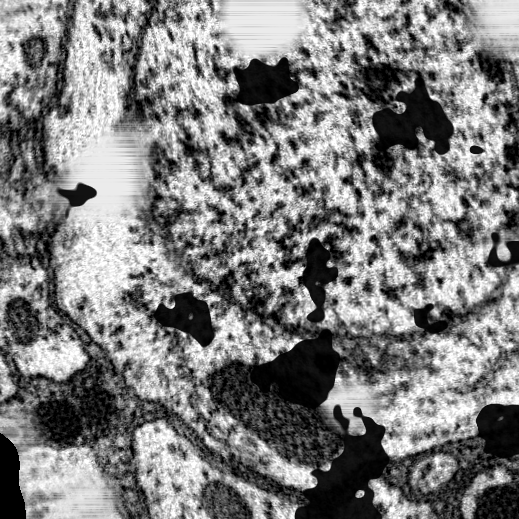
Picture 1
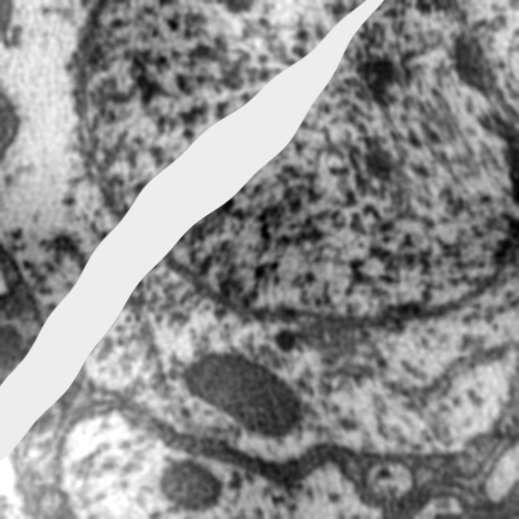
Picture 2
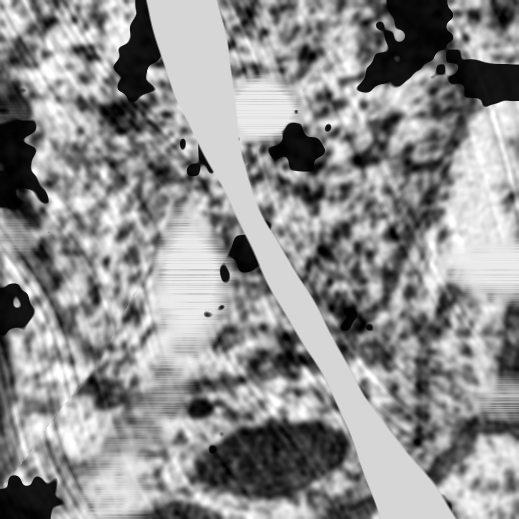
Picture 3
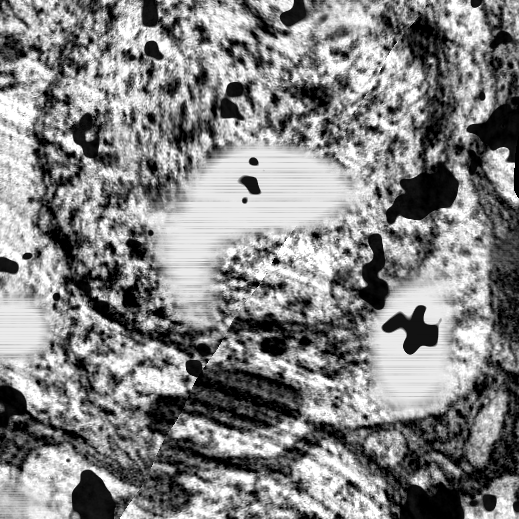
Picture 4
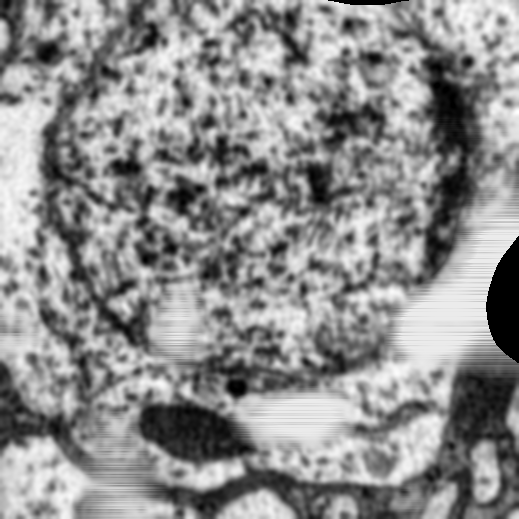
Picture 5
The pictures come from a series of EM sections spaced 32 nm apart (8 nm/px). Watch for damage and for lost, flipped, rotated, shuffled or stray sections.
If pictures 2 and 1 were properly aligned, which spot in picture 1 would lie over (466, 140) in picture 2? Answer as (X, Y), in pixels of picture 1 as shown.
(470, 120)

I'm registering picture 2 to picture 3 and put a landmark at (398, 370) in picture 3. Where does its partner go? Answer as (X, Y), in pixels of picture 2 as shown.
(165, 326)

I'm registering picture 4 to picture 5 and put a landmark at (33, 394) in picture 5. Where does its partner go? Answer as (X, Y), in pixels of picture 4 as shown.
(38, 403)

